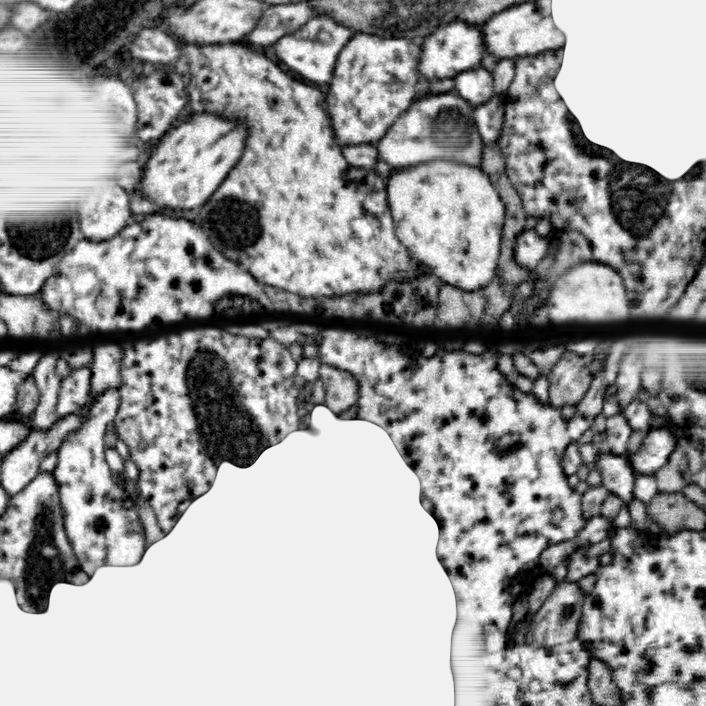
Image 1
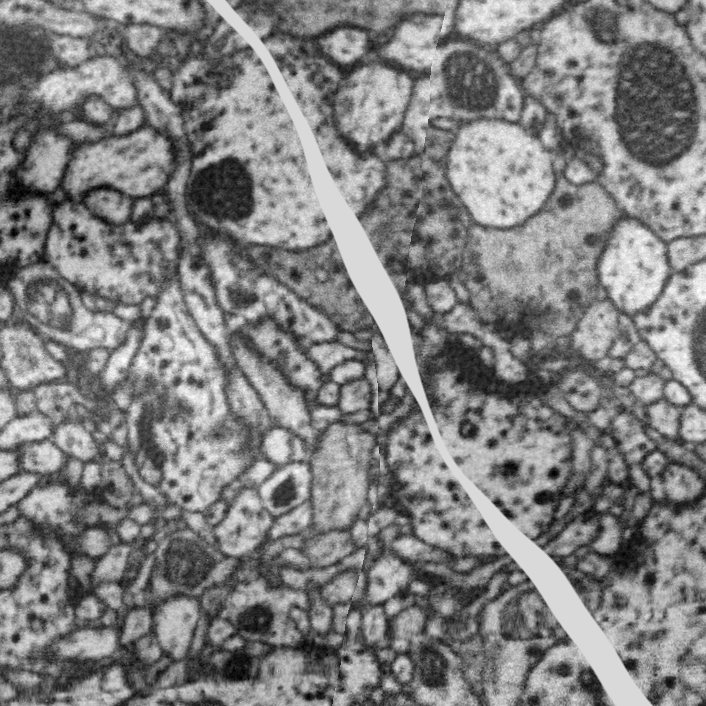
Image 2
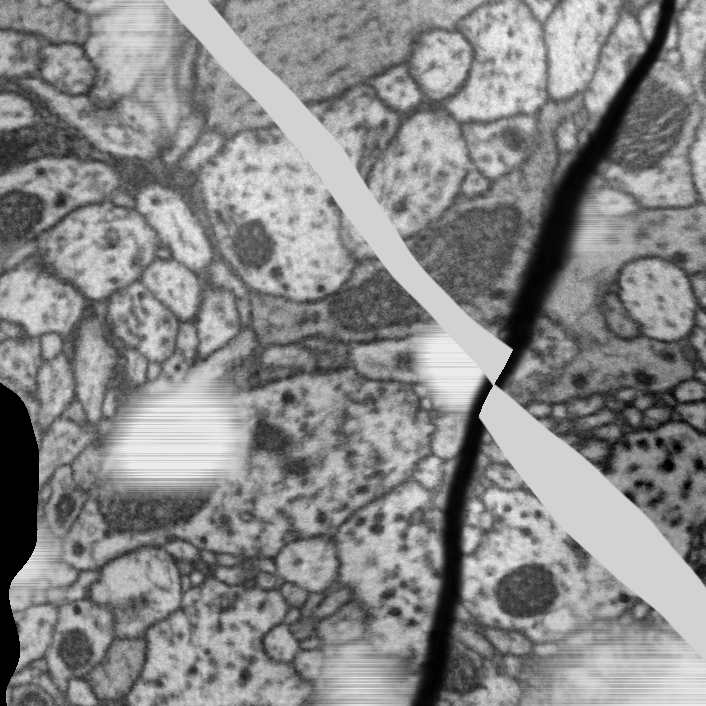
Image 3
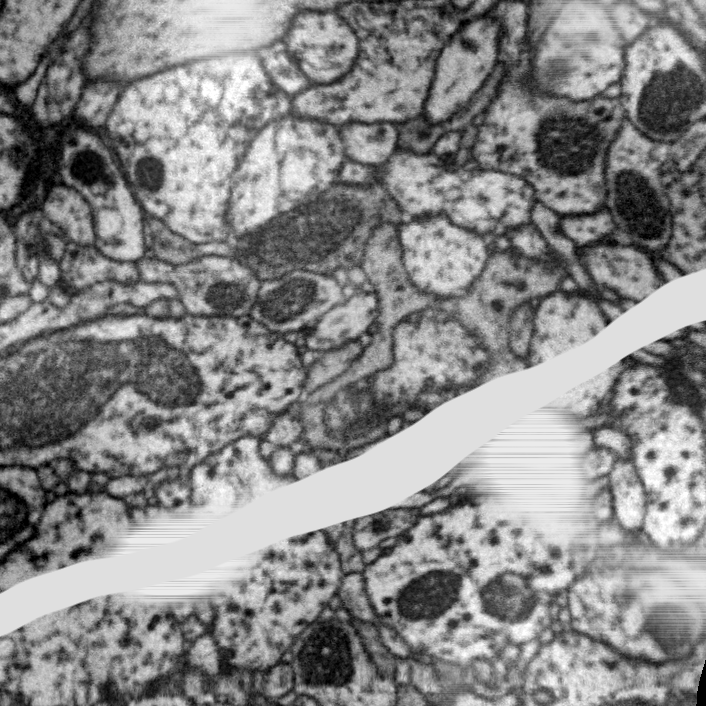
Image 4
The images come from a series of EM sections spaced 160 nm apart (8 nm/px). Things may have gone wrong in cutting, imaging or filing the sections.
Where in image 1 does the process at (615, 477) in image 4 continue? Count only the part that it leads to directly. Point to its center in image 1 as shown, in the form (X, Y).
(656, 450)

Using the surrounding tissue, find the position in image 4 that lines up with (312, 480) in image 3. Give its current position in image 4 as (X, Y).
(185, 400)

